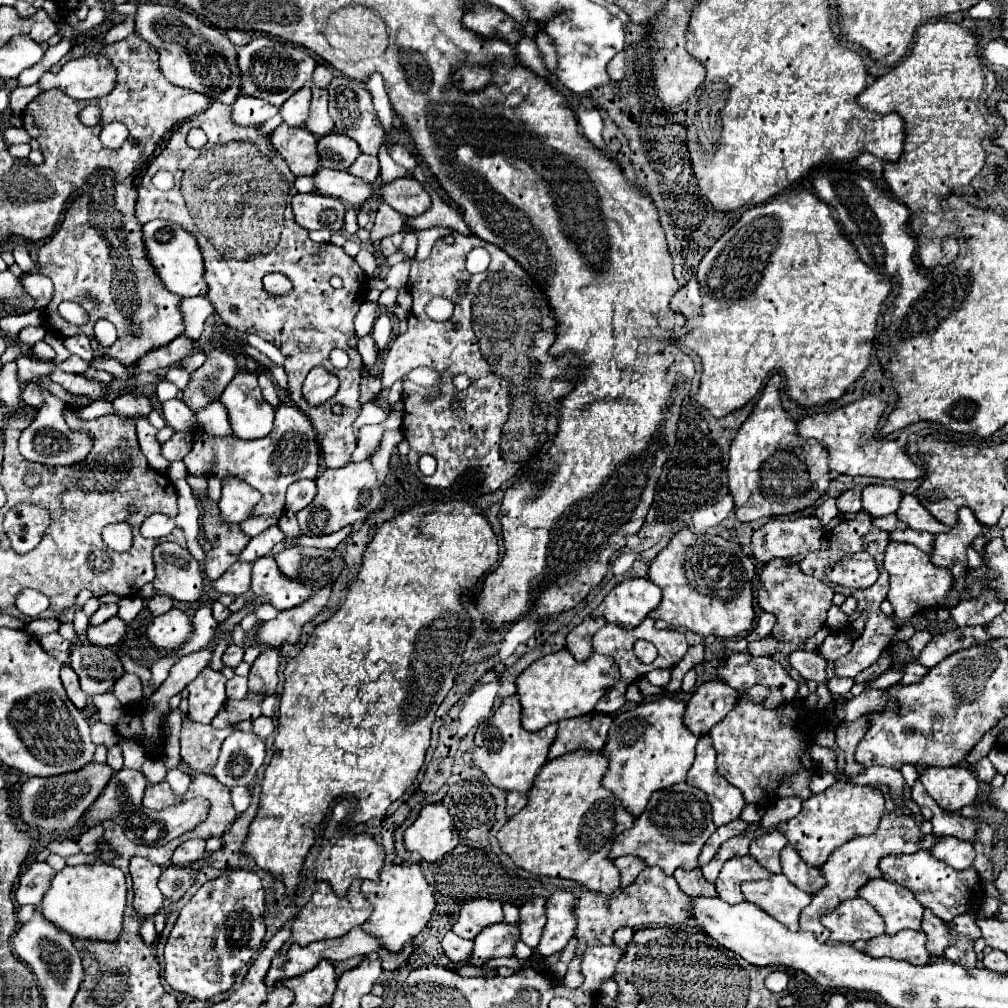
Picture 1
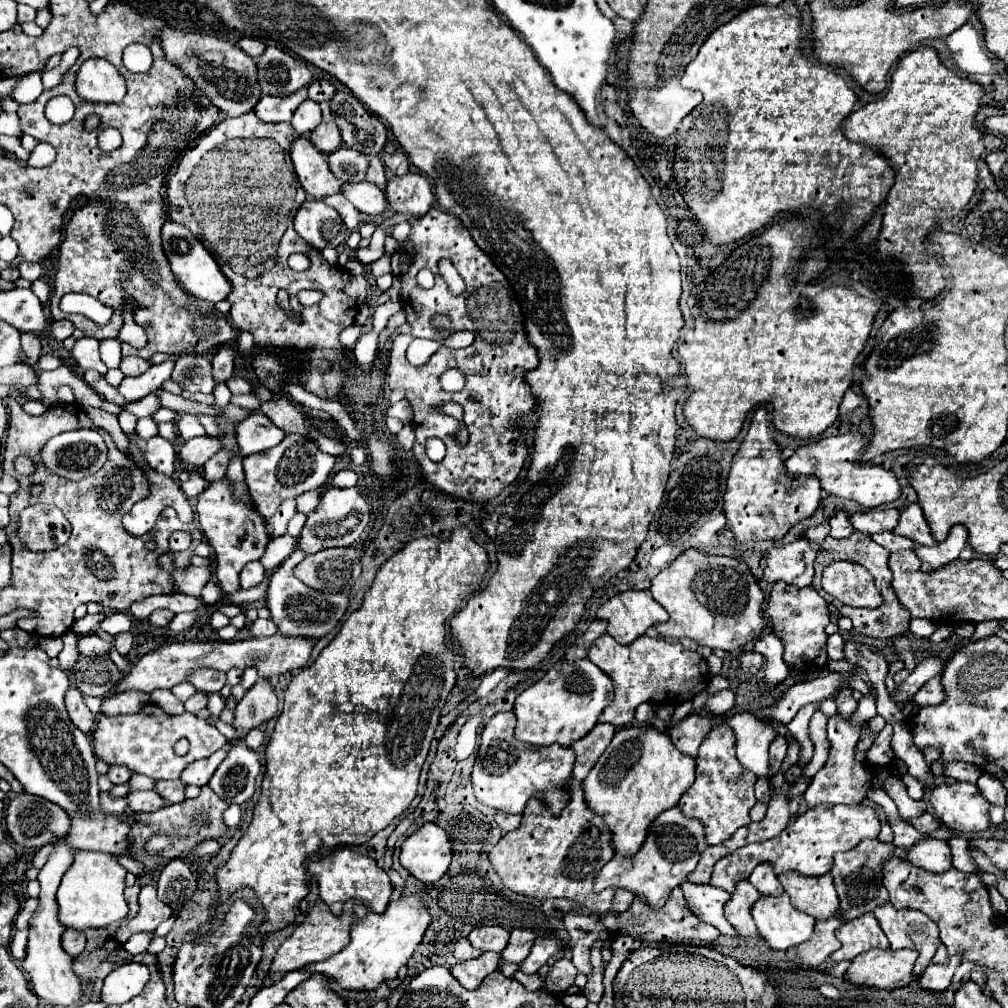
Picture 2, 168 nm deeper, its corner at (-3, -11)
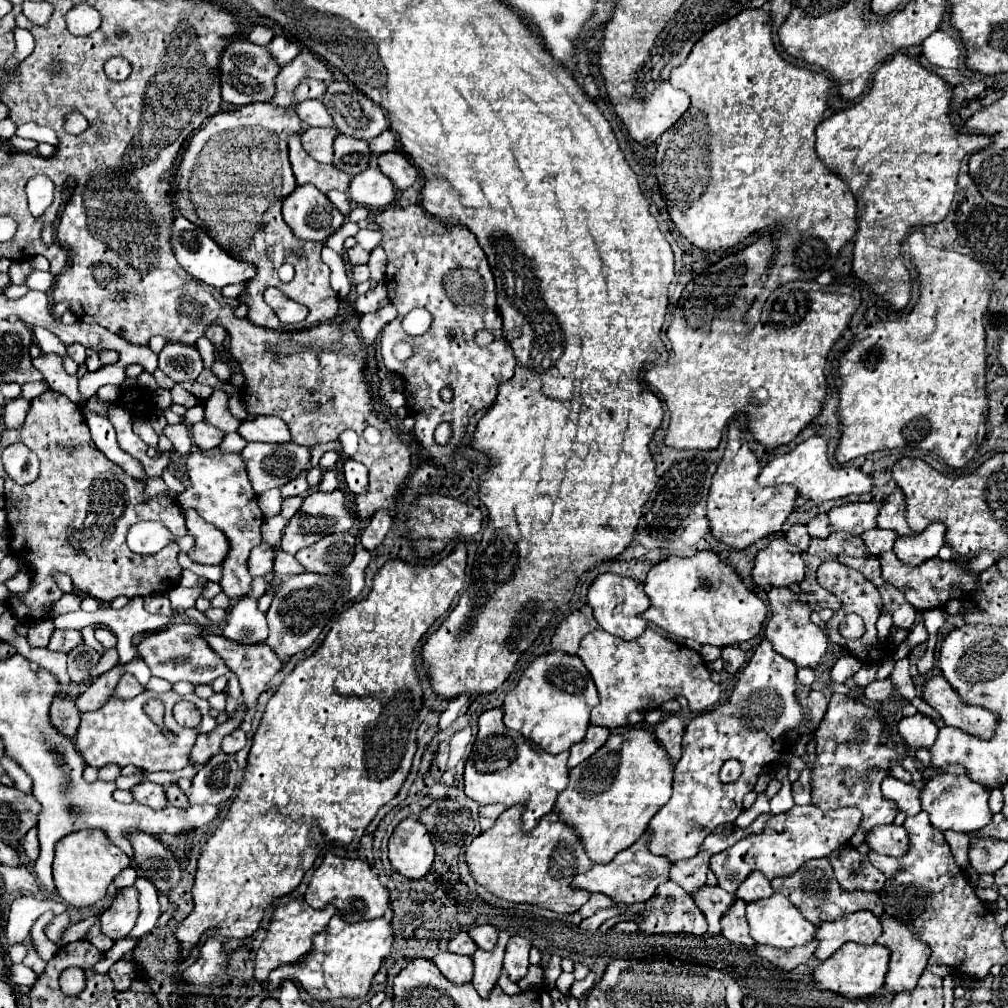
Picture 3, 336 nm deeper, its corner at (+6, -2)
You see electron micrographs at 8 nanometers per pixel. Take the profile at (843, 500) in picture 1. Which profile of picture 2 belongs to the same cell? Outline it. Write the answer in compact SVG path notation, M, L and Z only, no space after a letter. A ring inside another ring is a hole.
M839 512L839 514L835 514L831 520L829 520L829 526L831 526L831 530L829 530L829 536L831 538L847 538L851 532L853 532L853 526L851 526L851 522L849 522L849 516L845 514L845 512Z

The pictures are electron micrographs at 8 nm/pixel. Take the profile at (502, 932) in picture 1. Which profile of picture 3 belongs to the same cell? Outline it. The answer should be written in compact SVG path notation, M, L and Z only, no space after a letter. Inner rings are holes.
M440 953L432 959L436 963L436 967L452 981L452 983L468 983L472 979L472 971L474 971L474 963L472 957L468 955L456 955L456 953Z

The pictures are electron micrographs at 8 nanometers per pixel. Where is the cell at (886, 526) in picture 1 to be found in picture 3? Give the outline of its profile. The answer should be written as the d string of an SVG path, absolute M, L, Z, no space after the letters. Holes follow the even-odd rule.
M878 527L862 533L862 539L864 539L864 543L866 543L866 547L868 547L868 551L872 555L880 555L884 551L890 551L892 545L894 545L894 541L896 541L896 537L898 537L896 531L878 529Z

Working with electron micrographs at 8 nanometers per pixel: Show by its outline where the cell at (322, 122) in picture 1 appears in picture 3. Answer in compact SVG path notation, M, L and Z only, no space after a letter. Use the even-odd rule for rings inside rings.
M308 127L302 131L302 147L318 163L332 163L332 141L338 135L332 127Z

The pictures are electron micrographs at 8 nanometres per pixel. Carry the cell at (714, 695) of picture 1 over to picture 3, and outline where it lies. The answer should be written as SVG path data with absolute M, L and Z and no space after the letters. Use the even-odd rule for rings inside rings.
M668 715L664 721L658 723L656 727L656 739L666 747L670 759L676 763L682 755L682 737L684 737L684 721L678 715Z

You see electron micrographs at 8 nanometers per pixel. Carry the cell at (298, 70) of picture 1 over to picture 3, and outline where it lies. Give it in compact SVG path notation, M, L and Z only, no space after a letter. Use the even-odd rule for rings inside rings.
M284 35L274 37L274 39L270 41L270 45L266 45L266 49L270 51L272 59L274 59L280 67L286 67L286 65L300 53L300 47L298 47L294 41L290 41L288 37L284 37Z

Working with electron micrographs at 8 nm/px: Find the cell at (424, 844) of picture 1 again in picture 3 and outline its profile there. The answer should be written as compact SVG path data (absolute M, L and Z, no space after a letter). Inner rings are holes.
M404 819L388 841L388 857L392 867L408 879L422 879L432 867L434 845L424 823Z

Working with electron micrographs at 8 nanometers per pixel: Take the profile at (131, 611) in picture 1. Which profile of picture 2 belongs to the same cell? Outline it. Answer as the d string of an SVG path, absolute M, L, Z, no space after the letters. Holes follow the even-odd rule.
M123 632L115 638L115 650L121 654L121 656L127 656L129 650L131 650L131 644L133 644L133 636L129 632Z

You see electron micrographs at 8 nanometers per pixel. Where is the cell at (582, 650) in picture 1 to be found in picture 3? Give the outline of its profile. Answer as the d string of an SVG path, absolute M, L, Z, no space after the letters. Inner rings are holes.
M584 605L582 609L570 613L560 623L560 627L556 629L556 633L552 637L552 649L574 655L578 651L582 637L594 629L598 629L598 623L592 615L592 609L588 605Z

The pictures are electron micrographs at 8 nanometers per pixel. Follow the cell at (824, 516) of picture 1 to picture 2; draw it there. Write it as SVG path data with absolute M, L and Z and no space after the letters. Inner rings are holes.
M823 522L823 524L815 526L815 528L809 528L803 536L805 536L805 540L809 540L811 548L817 548L817 546L821 546L821 542L827 538L827 534L829 534L829 524Z

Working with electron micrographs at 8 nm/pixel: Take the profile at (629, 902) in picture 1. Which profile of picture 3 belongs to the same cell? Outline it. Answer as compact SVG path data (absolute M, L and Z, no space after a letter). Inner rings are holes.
M666 881L662 883L662 887L658 887L658 891L654 893L654 897L650 901L644 903L644 911L634 913L628 909L626 903L618 903L620 911L624 917L628 917L630 921L636 921L640 931L644 933L690 933L690 935L704 935L708 925L706 925L706 917L702 915L702 911L698 911L698 907L694 905L692 897L674 881Z

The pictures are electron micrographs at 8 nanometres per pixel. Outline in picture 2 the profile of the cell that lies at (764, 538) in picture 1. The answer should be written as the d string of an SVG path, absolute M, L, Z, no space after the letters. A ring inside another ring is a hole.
M799 538L787 546L771 546L761 558L763 580L769 584L787 582L793 586L811 586L813 582L813 560L817 552L811 550L805 538Z

